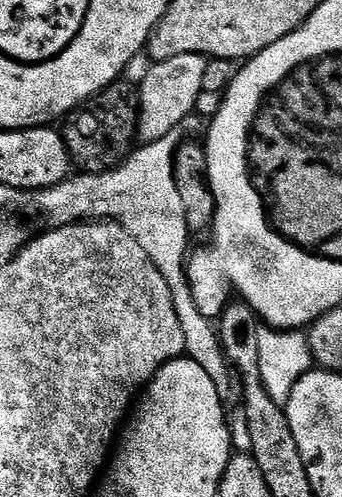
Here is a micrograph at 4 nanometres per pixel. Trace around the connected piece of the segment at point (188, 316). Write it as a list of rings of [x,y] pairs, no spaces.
[[[180,129],[173,130],[163,140],[155,140],[138,145],[130,153],[128,159],[112,170],[102,174],[78,173],[70,176],[50,190],[38,190],[32,195],[33,206],[41,214],[49,214],[54,227],[71,226],[78,222],[90,220],[112,220],[117,222],[151,256],[155,268],[163,272],[167,284],[171,288],[171,302],[175,304],[175,314],[179,316],[179,324],[183,327],[185,354],[215,384],[215,392],[219,392],[219,400],[227,408],[233,408],[239,402],[239,390],[235,385],[235,374],[226,361],[218,338],[218,327],[211,323],[210,315],[199,312],[197,296],[189,283],[187,259],[191,254],[191,231],[187,224],[187,212],[183,212],[183,200],[179,196],[179,188],[175,188],[173,175],[173,157],[177,147],[183,141]]]

